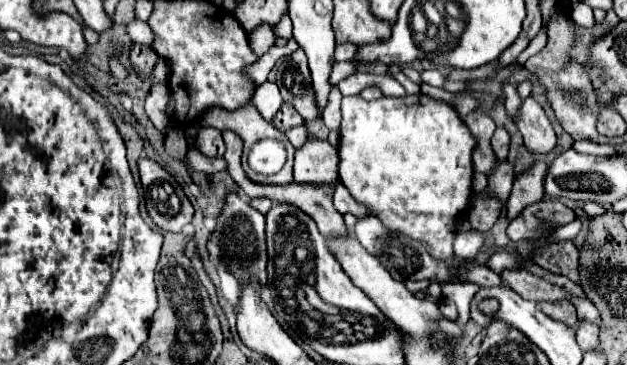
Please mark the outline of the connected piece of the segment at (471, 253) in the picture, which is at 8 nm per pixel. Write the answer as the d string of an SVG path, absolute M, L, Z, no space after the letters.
M473 229L467 233L459 233L455 239L455 255L463 259L475 259L483 245L485 245L483 233Z

